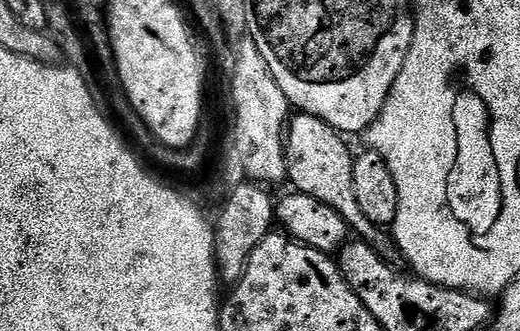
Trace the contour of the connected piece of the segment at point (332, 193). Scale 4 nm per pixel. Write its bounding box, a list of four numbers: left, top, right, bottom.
[284,112,402,266]

